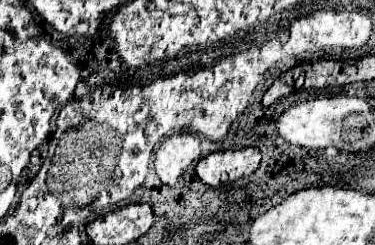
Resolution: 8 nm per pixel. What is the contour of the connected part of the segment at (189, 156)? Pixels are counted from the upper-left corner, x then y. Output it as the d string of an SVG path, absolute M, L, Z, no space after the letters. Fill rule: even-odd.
M171 134L155 154L155 172L161 182L173 186L189 164L201 158L201 140L195 134Z

